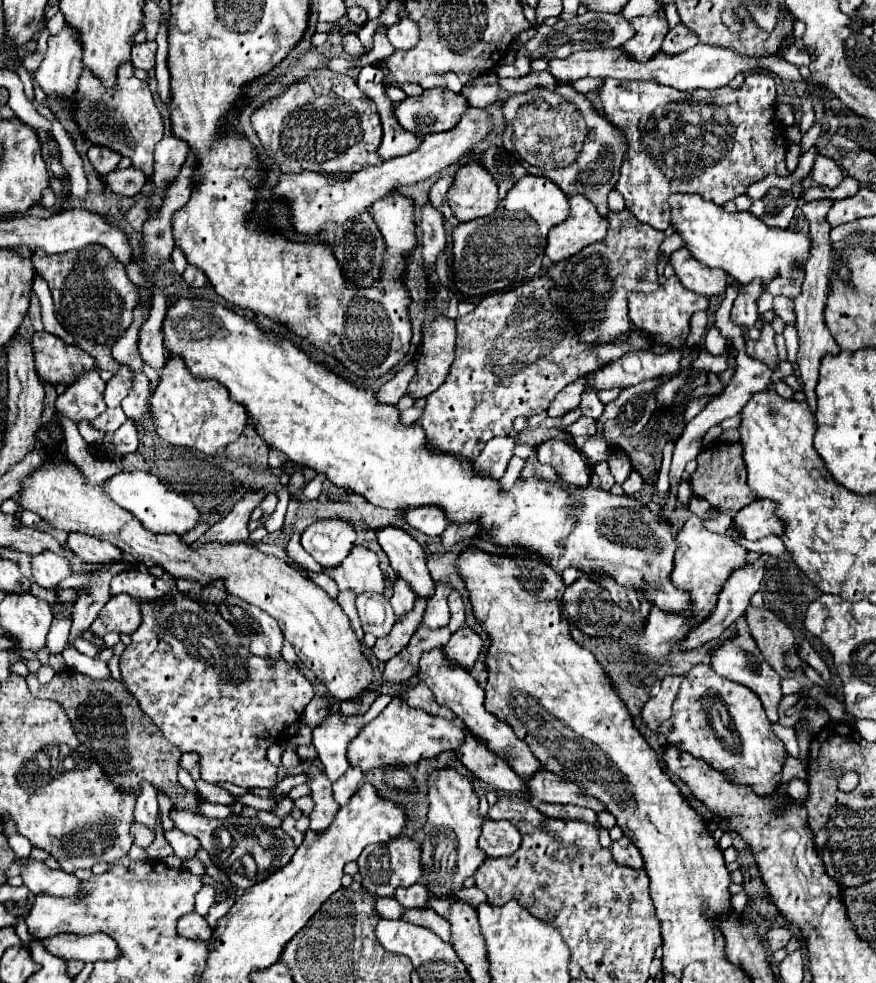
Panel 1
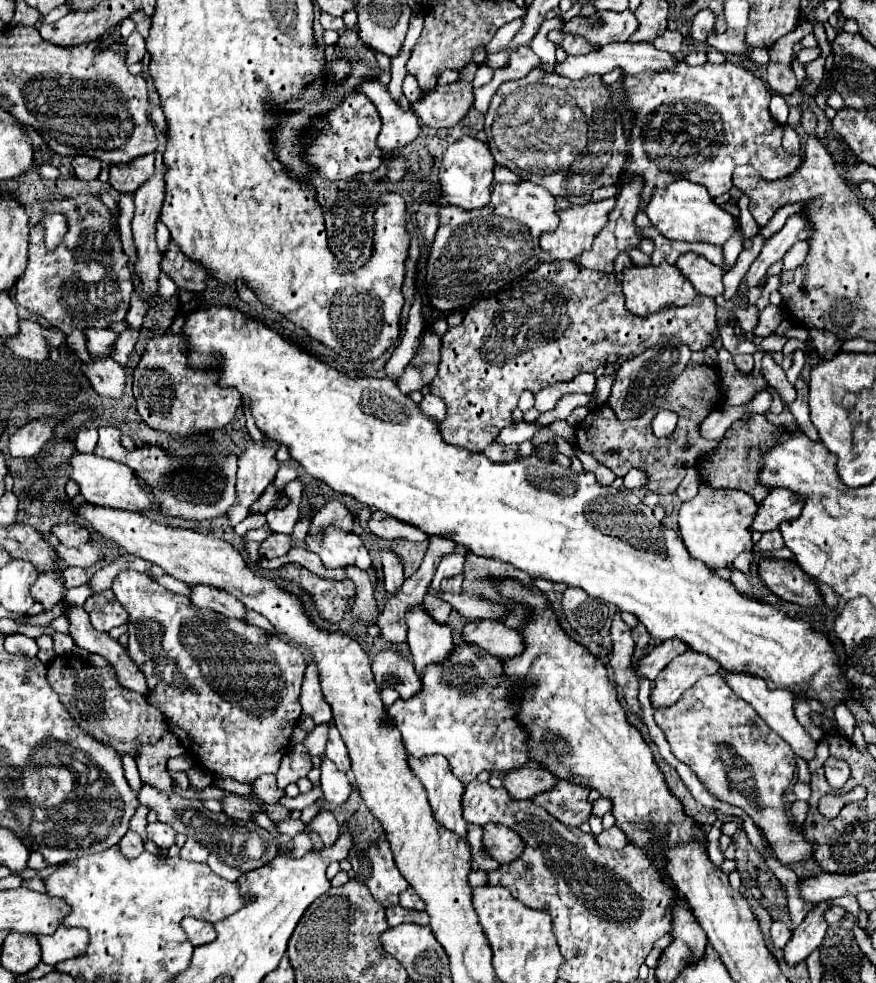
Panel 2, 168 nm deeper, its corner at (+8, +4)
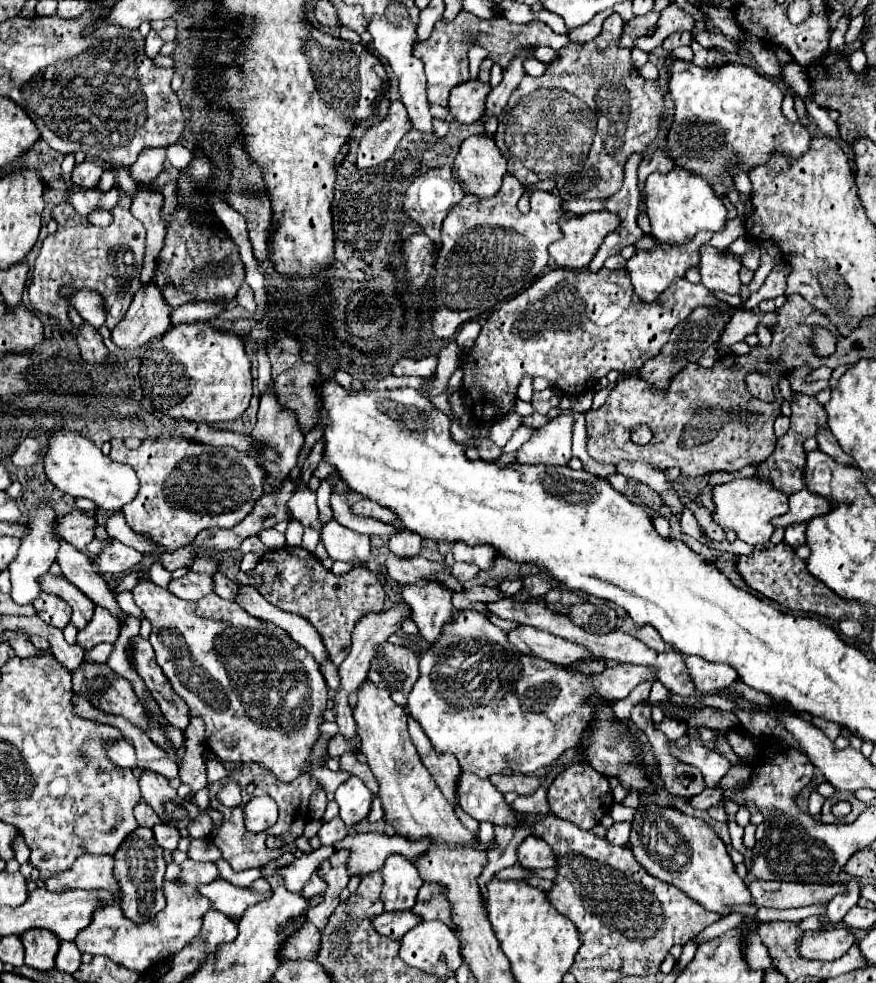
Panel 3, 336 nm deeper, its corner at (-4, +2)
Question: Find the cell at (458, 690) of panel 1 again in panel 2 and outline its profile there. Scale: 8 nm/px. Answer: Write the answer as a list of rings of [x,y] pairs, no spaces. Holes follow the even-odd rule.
[[[415,607],[407,615],[407,625],[409,625],[407,643],[409,643],[413,665],[419,677],[425,673],[429,665],[449,661],[455,649],[455,643],[453,643],[453,633],[447,625],[435,623],[423,611],[423,607]]]

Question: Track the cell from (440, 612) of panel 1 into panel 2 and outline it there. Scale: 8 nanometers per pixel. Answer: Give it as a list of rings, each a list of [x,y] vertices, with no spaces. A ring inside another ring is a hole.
[[[451,553],[451,555],[445,555],[435,571],[435,577],[433,577],[433,583],[431,583],[431,589],[429,589],[429,595],[437,595],[439,593],[439,585],[443,579],[447,577],[455,577],[457,573],[461,573],[463,569],[463,563],[465,563],[465,555],[461,553]]]

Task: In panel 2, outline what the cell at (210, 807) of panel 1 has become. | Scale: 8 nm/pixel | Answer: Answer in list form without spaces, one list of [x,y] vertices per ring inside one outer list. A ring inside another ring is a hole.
[[[167,733],[157,745],[143,745],[141,753],[135,757],[141,781],[145,785],[153,785],[159,793],[177,793],[173,787],[173,779],[167,773],[167,761],[183,753],[183,745],[171,733]]]

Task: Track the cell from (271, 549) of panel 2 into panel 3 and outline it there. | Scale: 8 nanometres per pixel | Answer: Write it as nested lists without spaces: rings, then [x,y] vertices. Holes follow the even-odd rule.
[[[247,537],[247,539],[241,543],[239,551],[241,551],[243,555],[245,555],[245,553],[257,553],[257,555],[263,555],[263,553],[267,553],[267,547],[261,543],[259,537]]]

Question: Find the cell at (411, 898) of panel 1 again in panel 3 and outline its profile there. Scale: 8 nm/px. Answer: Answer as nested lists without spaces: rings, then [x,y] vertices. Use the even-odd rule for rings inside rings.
[[[423,883],[417,895],[417,903],[411,909],[415,915],[419,915],[423,921],[439,919],[447,923],[451,929],[455,929],[455,923],[451,921],[451,907],[445,895],[445,887],[437,883]]]

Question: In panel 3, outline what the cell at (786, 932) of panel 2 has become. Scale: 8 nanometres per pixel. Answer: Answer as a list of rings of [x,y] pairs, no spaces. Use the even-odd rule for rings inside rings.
[[[835,927],[825,931],[805,931],[801,937],[799,953],[807,959],[821,959],[821,961],[835,961],[843,957],[851,945],[855,945],[855,935],[847,929]]]

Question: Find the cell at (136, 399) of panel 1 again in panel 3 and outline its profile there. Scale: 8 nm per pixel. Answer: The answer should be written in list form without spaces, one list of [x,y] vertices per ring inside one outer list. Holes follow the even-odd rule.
[[[85,323],[79,327],[77,331],[77,345],[81,349],[81,357],[91,363],[91,365],[105,365],[105,355],[107,355],[107,349],[103,345],[103,339],[99,335],[99,331]]]

